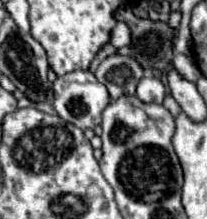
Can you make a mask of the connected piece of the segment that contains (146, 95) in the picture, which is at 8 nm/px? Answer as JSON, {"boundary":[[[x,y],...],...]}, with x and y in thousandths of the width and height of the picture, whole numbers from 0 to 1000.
{"boundary":[[[700,347],[671,365],[662,384],[662,447],[681,466],[749,466],[778,475],[797,447],[797,393],[778,384],[778,365],[739,356],[739,347]]]}

